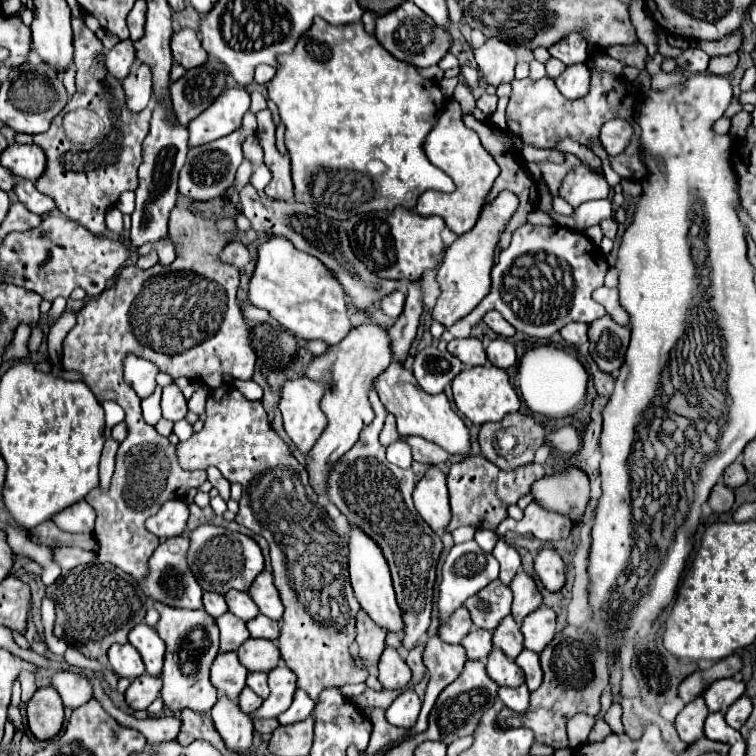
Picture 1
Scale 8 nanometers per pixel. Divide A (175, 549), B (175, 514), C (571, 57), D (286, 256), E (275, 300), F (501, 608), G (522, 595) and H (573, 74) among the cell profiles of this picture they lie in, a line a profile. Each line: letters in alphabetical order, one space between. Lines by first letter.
A
B
C
D E
F
G
H

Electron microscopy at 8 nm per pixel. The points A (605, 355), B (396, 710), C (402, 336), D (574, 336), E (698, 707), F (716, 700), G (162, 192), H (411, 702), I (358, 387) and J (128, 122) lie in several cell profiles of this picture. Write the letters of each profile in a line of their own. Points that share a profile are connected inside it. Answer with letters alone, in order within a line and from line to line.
A
B H
C
D
E
F
G
I
J

